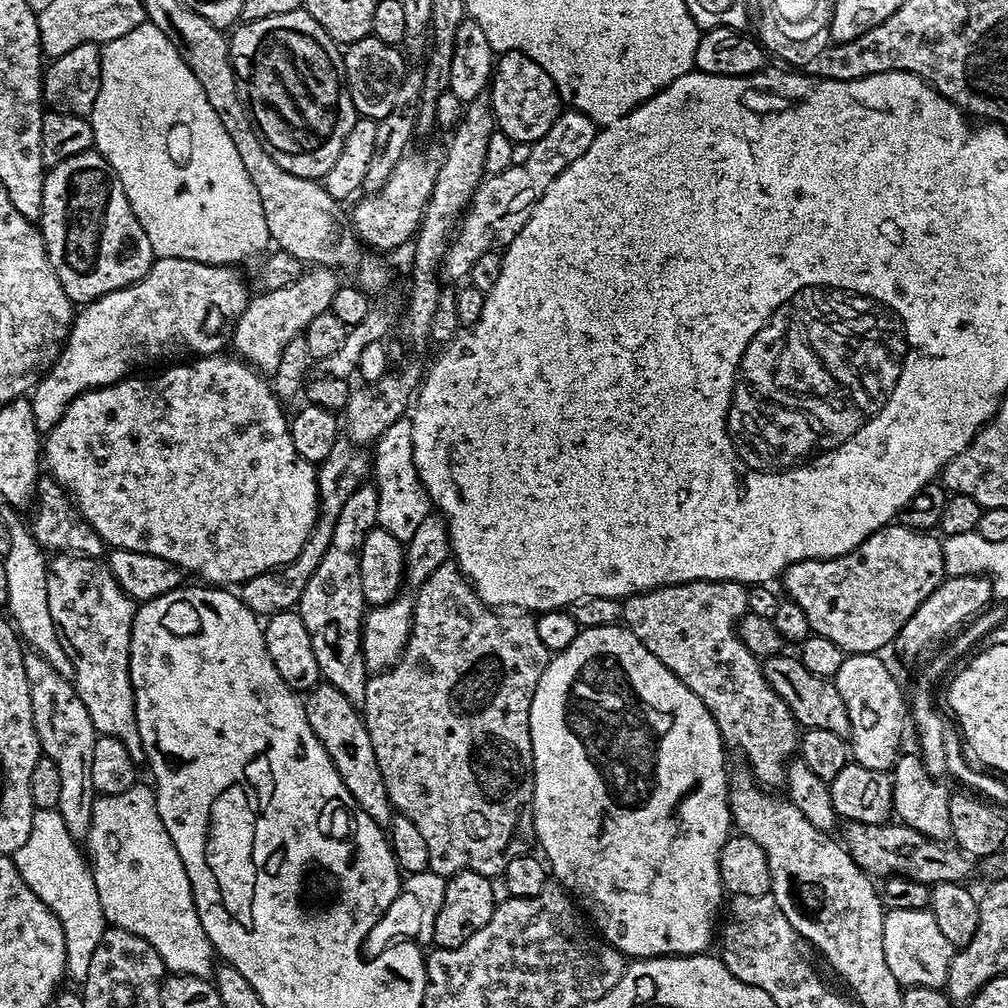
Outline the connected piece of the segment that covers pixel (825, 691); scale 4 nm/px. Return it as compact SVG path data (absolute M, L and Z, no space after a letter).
M795 655L767 657L762 667L766 682L770 682L770 686L786 702L786 706L790 706L801 729L830 730L839 736L851 737L850 714L846 710L846 702L842 702L842 694L838 694L832 680L823 680L818 678L818 674L810 674L810 670L806 670L806 666L802 666L802 662Z

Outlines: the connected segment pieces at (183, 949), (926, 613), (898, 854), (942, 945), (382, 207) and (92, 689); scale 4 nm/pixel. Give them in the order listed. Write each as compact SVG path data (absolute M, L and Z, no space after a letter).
M137 782L130 790L122 790L122 794L97 795L92 802L86 843L105 921L113 928L130 930L146 938L164 959L169 973L211 977L214 949L206 930L202 930L182 858L178 858L170 834L162 826L155 791Z
M987 575L949 576L940 583L938 590L934 590L934 594L930 594L930 598L922 602L922 606L918 606L918 610L914 610L914 614L910 614L910 618L906 618L906 626L902 626L902 630L896 636L894 648L902 655L916 660L935 640L943 641L964 628L973 617L988 608L993 600L994 584Z
M850 820L843 827L844 847L852 855L853 862L873 878L904 876L907 880L931 886L967 881L967 876L972 872L973 861L959 848L926 838L918 834L918 830L908 828L905 824L899 822L863 824L857 820Z
M928 908L918 910L885 911L882 926L882 950L886 950L886 962L904 988L928 986L943 989L948 983L954 949L952 944L938 930L934 914Z
M408 150L394 168L389 180L382 186L380 192L375 192L364 198L350 216L350 224L357 237L369 249L400 248L411 241L424 217L424 207L428 205L430 194L434 190L438 164L434 159L423 156L420 152Z
M56 554L49 559L46 595L55 639L59 640L73 663L76 693L90 714L90 722L99 735L118 738L133 754L139 753L141 746L136 721L136 691L132 688L128 665L132 619L136 616L137 605L124 593L122 586L118 586L111 568L103 559L83 554Z

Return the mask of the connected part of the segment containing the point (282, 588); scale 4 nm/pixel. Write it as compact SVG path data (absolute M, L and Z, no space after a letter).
M338 438L331 448L330 454L318 468L318 487L320 490L320 510L316 515L314 526L310 530L307 542L302 546L298 558L283 569L285 580L268 580L272 578L253 577L239 585L238 595L246 605L257 614L268 614L273 610L288 610L300 599L304 583L318 570L318 562L322 562L322 554L326 554L326 546L330 546L330 537L334 535L334 526L338 523L338 510L346 503L346 498L354 494L360 485L369 479L373 471L373 457L367 447L358 445L349 438Z

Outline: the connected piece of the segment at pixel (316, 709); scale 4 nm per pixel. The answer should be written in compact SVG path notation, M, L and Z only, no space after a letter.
M327 682L317 684L311 692L303 697L302 703L306 722L310 722L310 730L314 730L318 742L322 742L330 762L334 762L334 770L338 770L342 782L346 782L346 790L350 790L354 802L359 808L366 810L366 814L370 814L370 818L374 818L377 824L387 825L394 809L386 794L386 782L382 782L382 770L378 770L378 758L374 754L374 742L370 742L370 734L368 727L364 725L361 709L352 704L350 698L346 698L346 694L342 694L342 690L330 686Z

